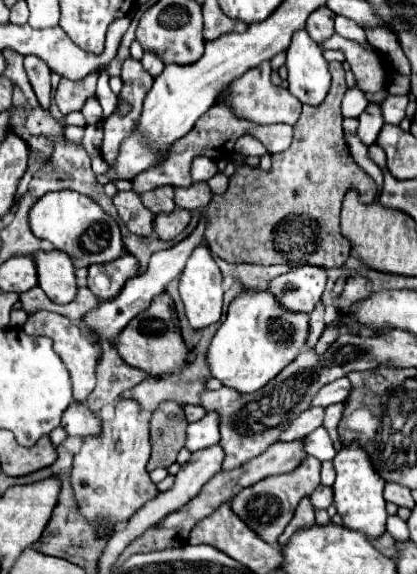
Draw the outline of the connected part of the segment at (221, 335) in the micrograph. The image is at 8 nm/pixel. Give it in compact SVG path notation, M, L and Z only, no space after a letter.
M241 293L229 307L229 313L207 349L207 365L211 377L239 393L253 393L267 385L281 369L285 369L305 347L309 331L309 315L289 313L269 293Z

